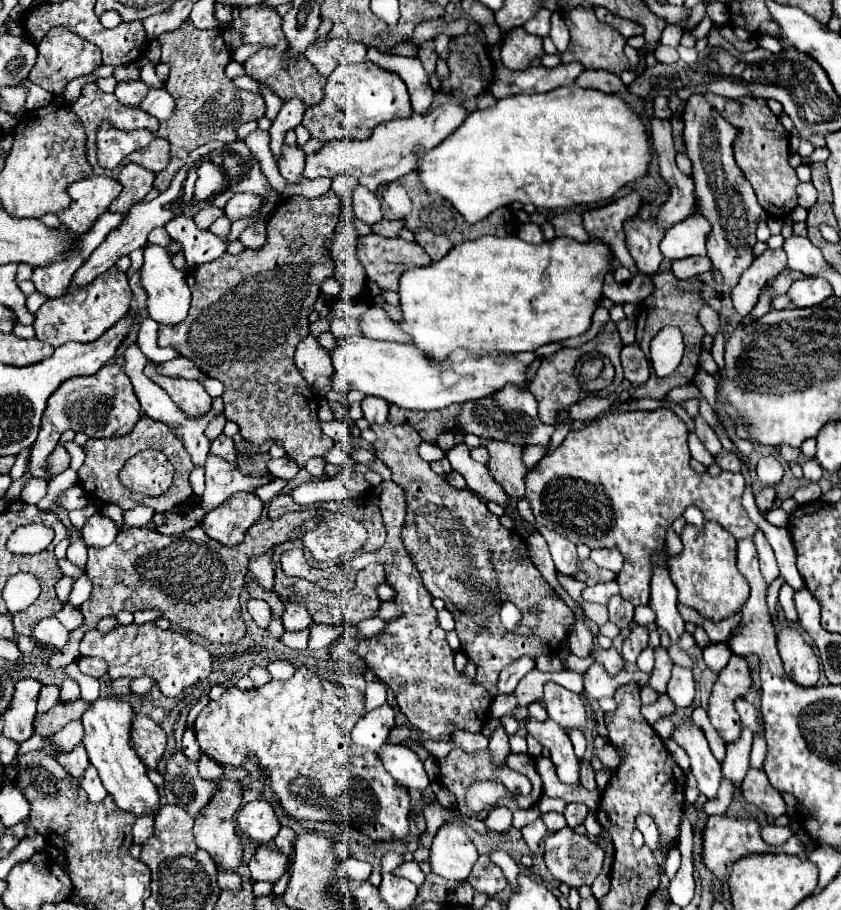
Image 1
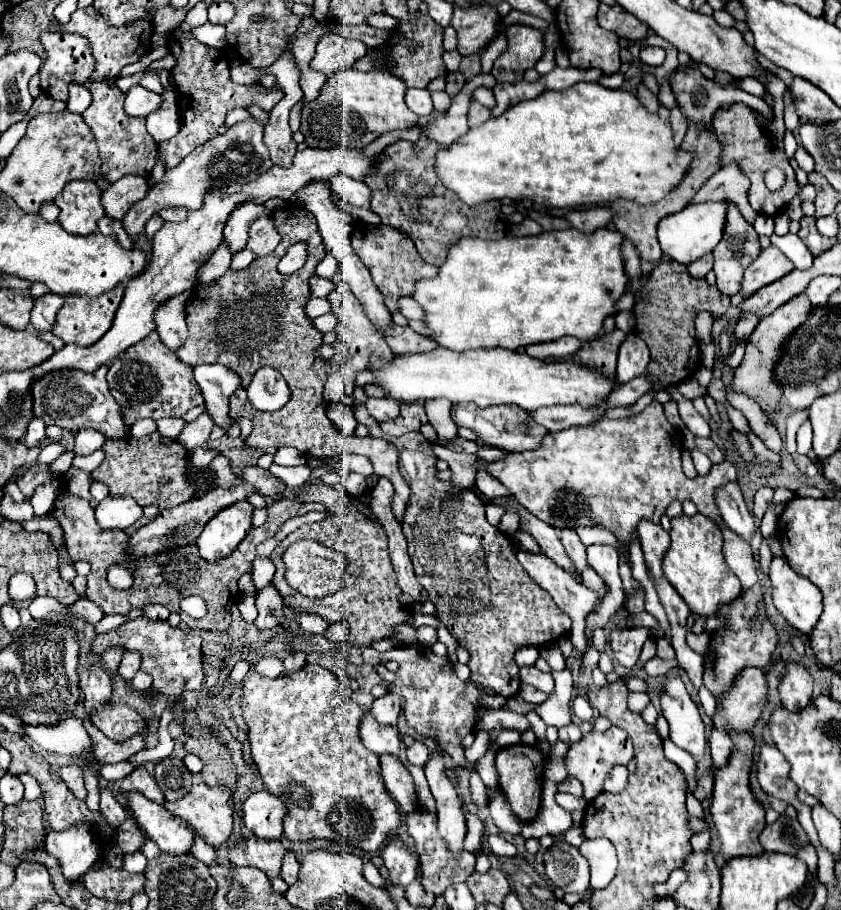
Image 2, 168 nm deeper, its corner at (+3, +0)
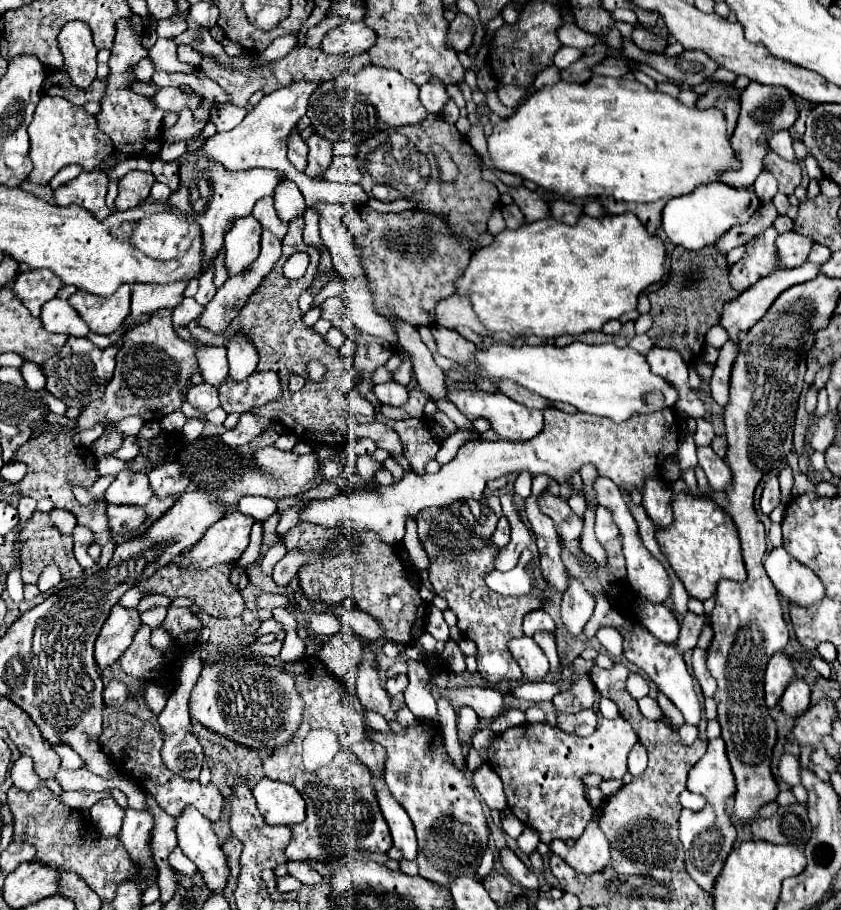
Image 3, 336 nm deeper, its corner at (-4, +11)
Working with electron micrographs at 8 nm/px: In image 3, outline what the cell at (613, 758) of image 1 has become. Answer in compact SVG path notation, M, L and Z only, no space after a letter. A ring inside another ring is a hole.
M622 716L614 720L602 718L596 732L588 738L562 732L548 722L526 722L520 728L508 728L508 732L502 732L492 740L487 763L500 776L514 816L536 830L544 844L550 844L554 838L578 838L592 818L592 806L584 800L586 786L582 776L596 772L604 780L622 778L628 772L628 752L636 742L636 732Z

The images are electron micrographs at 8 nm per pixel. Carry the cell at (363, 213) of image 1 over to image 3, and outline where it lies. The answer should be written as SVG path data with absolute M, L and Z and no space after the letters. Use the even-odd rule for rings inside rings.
M334 156L332 164L324 170L322 178L328 180L328 182L358 184L360 178L362 178L362 172L360 172L358 164L354 162L354 158L350 158L350 156Z

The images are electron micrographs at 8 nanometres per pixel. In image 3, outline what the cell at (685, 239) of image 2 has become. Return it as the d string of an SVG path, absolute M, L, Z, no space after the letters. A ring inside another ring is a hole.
M714 182L700 186L690 194L668 200L662 212L662 228L676 246L686 250L700 250L704 246L714 246L716 240L732 226L746 224L758 206L760 202L754 188L732 188L724 182Z

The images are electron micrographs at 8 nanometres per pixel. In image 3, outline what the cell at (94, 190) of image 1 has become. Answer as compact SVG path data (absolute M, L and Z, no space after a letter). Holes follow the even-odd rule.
M100 170L82 172L78 178L58 186L54 190L54 202L58 206L78 204L90 210L98 220L104 220L110 210L106 206L106 192L108 192L108 176Z

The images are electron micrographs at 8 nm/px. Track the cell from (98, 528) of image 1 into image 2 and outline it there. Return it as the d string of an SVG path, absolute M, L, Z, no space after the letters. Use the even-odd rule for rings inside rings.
M103 499L95 507L95 519L101 529L127 529L141 517L141 507L133 499Z

